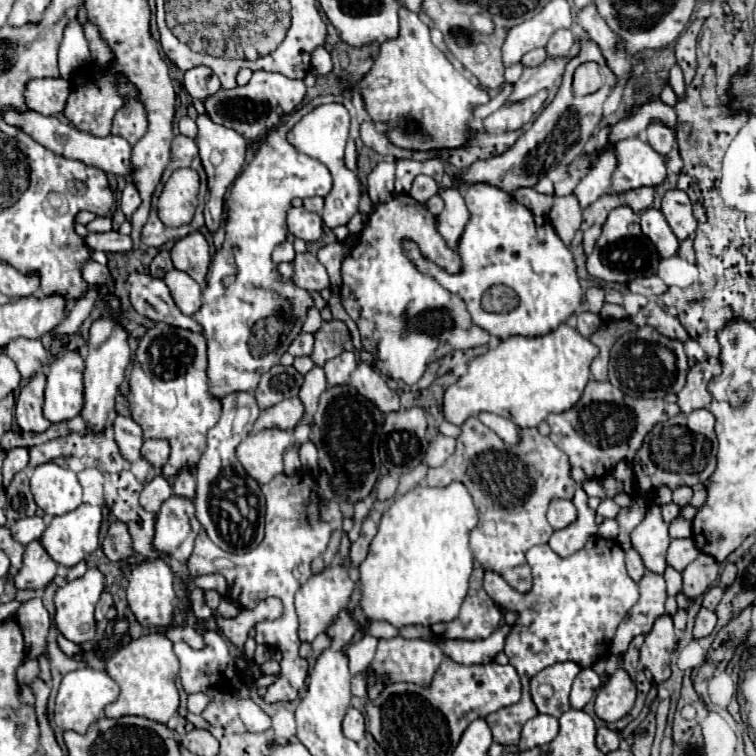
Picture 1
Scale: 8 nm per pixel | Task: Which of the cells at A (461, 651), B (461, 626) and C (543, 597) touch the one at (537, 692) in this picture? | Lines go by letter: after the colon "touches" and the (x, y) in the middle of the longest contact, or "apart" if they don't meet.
A: apart
B: apart
C: touches (540, 671)

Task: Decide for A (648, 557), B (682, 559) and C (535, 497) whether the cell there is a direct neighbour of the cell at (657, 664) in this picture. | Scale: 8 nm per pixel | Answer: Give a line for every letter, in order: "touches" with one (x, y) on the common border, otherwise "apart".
A: apart
B: apart
C: apart

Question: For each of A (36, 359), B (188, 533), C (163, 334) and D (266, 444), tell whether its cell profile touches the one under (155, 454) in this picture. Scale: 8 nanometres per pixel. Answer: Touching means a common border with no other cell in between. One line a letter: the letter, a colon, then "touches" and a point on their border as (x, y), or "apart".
A: apart
B: apart
C: touches (169, 447)
D: apart

